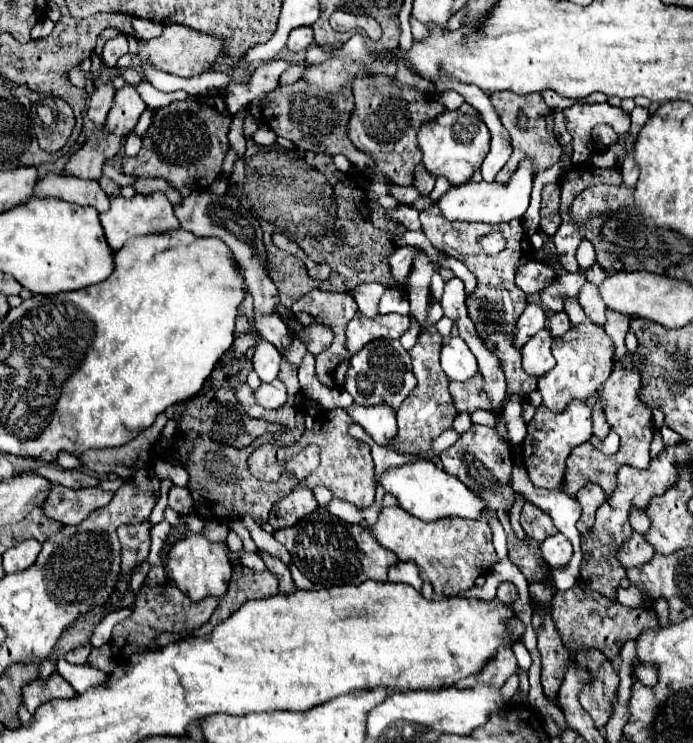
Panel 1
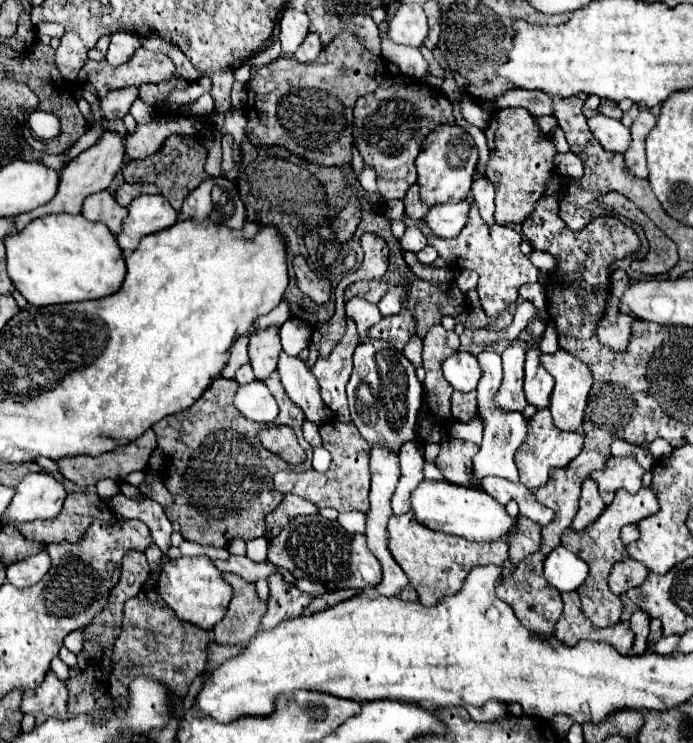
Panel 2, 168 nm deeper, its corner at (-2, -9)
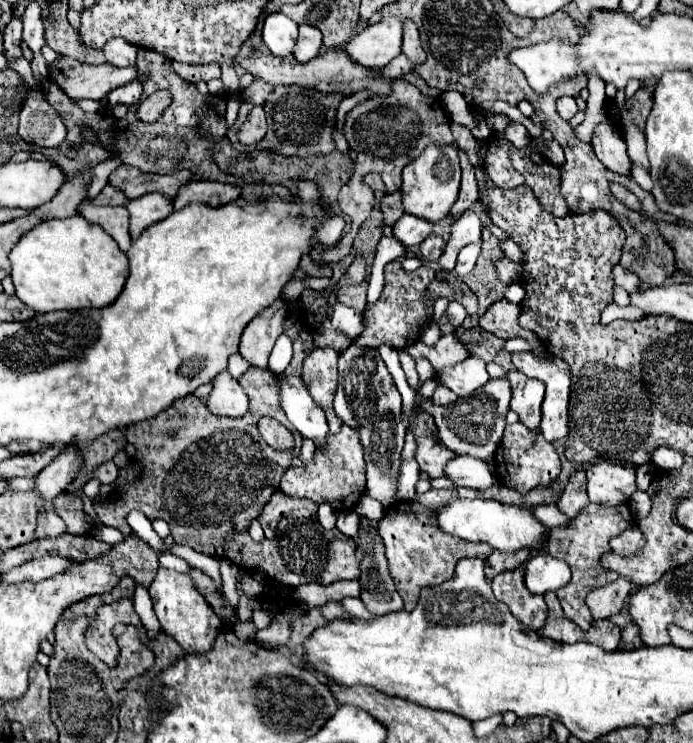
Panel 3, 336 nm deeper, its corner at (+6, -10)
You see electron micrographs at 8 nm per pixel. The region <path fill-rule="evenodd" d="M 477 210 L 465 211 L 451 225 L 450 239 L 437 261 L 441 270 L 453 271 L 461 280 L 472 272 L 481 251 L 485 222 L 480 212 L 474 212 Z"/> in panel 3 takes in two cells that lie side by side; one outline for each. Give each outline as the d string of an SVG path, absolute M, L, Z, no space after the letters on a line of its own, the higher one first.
M477 210L465 211L463 216L457 218L451 225L450 239L445 243L444 253L440 255L437 261L440 268L442 268L441 270L453 271L460 249L481 241L485 222L482 223L480 212L474 212Z
M479 241L460 249L455 267L453 268L453 273L455 273L459 279L464 279L465 276L472 272L476 265L478 255L480 254L481 246L481 241Z

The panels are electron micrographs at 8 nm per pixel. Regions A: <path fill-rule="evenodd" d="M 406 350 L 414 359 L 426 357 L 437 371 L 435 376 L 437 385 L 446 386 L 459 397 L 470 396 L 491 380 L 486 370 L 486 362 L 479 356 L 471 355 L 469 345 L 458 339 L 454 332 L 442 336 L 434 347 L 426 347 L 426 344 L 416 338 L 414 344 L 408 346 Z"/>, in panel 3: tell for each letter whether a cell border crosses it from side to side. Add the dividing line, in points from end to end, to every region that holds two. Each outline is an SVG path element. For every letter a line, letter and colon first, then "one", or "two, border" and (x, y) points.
A: two, border (470, 355), (468, 354), (461, 361), (442, 367), (437, 371)

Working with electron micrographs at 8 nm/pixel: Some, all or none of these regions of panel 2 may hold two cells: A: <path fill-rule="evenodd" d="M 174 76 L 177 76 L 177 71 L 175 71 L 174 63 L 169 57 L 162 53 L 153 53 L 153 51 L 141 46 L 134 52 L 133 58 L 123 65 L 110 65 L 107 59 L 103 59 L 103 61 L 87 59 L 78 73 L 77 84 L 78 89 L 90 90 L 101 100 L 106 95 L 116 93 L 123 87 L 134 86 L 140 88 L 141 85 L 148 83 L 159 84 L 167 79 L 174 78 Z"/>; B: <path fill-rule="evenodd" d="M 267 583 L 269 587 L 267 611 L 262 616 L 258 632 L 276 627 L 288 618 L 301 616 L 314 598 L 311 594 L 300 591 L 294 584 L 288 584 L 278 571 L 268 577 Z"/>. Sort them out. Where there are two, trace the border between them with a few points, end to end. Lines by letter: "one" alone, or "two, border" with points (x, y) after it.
A: one
B: one

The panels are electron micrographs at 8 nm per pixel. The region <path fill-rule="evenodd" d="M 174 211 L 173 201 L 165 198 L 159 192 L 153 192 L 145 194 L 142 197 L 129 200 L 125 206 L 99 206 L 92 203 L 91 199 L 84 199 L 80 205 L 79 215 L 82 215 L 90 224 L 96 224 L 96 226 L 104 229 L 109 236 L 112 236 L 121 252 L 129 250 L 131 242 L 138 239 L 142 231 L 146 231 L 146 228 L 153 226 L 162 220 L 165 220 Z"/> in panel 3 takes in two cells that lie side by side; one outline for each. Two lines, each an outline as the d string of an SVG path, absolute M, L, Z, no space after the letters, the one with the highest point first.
M159 192L129 200L125 208L130 213L129 233L132 241L138 239L146 228L165 220L172 212L175 212L173 201L165 198Z
M86 198L80 205L79 215L112 236L121 252L126 253L129 250L132 242L129 233L130 213L126 211L125 206L99 206Z

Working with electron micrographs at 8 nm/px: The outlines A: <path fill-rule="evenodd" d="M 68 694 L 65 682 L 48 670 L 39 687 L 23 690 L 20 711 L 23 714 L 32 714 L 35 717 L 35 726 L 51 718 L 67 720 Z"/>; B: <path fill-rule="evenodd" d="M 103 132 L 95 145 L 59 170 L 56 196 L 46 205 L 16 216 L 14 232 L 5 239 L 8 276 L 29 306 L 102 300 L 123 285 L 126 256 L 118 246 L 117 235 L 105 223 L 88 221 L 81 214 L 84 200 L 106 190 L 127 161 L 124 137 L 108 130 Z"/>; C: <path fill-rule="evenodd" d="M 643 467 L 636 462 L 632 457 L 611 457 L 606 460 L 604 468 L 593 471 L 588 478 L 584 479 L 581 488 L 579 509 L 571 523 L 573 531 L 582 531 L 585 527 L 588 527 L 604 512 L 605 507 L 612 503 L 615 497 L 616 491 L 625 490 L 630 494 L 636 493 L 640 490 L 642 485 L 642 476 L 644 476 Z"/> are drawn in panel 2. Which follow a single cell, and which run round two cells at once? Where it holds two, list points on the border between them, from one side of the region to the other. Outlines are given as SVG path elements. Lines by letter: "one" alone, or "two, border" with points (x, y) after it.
A: one
B: two, border (80, 214), (63, 211), (46, 214), (34, 218), (21, 230), (14, 231)
C: two, border (589, 477), (597, 485), (601, 499), (606, 506)

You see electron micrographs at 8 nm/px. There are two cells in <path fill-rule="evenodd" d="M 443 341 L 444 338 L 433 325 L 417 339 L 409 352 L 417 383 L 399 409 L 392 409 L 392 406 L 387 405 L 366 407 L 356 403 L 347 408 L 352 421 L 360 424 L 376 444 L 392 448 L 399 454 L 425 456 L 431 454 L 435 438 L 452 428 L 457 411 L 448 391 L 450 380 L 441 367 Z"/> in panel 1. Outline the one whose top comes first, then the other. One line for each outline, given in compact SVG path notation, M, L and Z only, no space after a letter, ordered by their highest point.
M432 325L419 336L416 344L409 352L413 374L417 383L397 409L398 433L387 445L387 447L396 450L399 454L415 456L431 454L435 438L441 436L445 430L452 428L457 416L456 408L448 391L450 380L441 367L441 346L443 346L443 341L444 338Z
M353 404L347 408L354 423L360 424L376 444L387 446L398 433L397 409L392 406L362 406Z

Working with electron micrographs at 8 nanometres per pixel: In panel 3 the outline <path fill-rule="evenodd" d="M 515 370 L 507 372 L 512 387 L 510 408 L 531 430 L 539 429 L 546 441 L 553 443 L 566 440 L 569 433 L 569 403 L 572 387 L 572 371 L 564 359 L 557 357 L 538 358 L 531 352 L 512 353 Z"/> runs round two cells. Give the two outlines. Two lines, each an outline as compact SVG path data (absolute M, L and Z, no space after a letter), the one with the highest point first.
M531 352L512 353L511 361L515 370L522 372L528 378L541 380L545 384L545 395L541 405L541 422L539 430L544 439L553 443L566 440L569 433L569 403L572 387L572 371L570 365L564 359L557 357L538 358Z
M518 370L507 372L512 387L510 408L531 430L539 429L541 422L541 405L545 395L545 384L541 380L528 378Z

